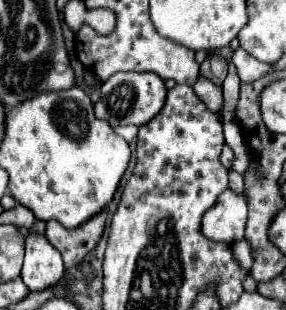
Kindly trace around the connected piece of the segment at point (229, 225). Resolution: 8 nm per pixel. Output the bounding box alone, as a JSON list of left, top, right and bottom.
[202,190,246,244]

